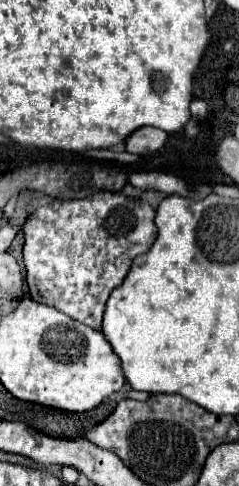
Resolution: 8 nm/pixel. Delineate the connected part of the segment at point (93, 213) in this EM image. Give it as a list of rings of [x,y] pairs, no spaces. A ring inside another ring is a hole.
[[[96,193],[86,199],[76,201],[54,201],[50,205],[38,207],[32,211],[24,225],[24,265],[26,265],[26,283],[30,297],[38,303],[50,305],[64,315],[90,325],[92,329],[102,327],[102,315],[112,289],[116,289],[128,275],[130,263],[134,257],[146,253],[156,239],[156,211],[146,203],[146,209],[120,193]]]

